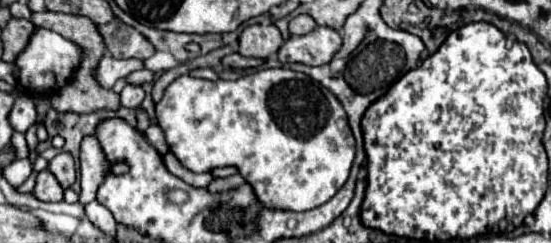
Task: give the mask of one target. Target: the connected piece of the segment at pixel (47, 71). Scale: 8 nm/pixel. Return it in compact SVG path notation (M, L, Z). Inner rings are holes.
M36 26L28 44L16 58L16 66L20 68L20 78L18 78L20 90L24 90L28 94L34 94L34 92L50 94L72 80L80 62L82 62L82 52L80 52L80 48L76 48L76 44L72 44L70 40L64 40L54 30Z

